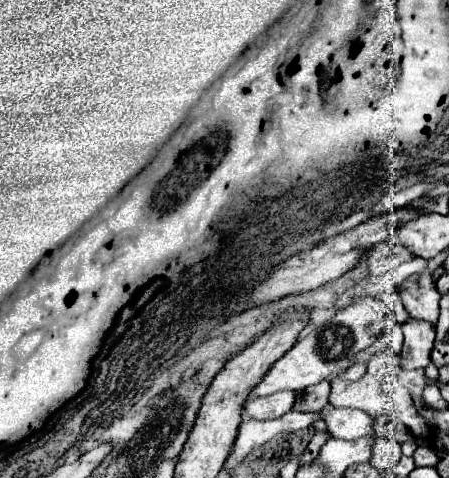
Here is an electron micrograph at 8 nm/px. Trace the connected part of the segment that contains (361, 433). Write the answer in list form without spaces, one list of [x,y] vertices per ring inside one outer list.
[[[321,409],[321,419],[327,423],[327,431],[337,439],[359,439],[373,435],[373,417],[359,409]]]

